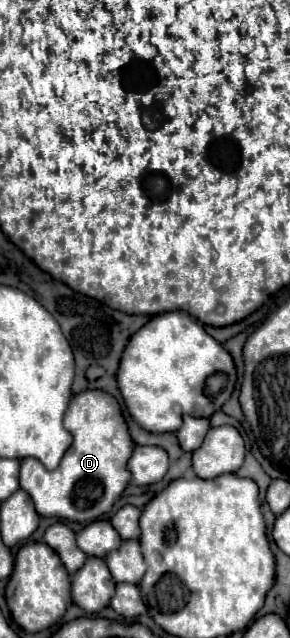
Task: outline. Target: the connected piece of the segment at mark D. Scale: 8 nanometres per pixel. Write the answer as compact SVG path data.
M84 391L72 397L64 427L68 427L74 441L64 453L58 469L48 471L32 457L22 459L20 487L32 497L38 515L58 517L72 523L92 523L106 515L126 489L130 481L126 463L128 455L132 455L134 443L126 421L120 415L120 405L112 395L102 391Z

